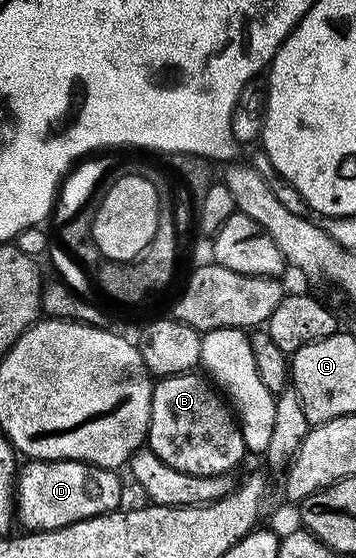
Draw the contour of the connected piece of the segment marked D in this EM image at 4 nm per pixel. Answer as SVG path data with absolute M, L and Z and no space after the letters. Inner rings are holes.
M61 458L58 462L30 460L19 469L16 475L16 518L23 522L27 531L55 530L68 524L76 524L85 518L97 514L107 514L119 509L122 502L122 482L118 479L118 470L109 470L103 466L93 466L90 462L73 462Z

